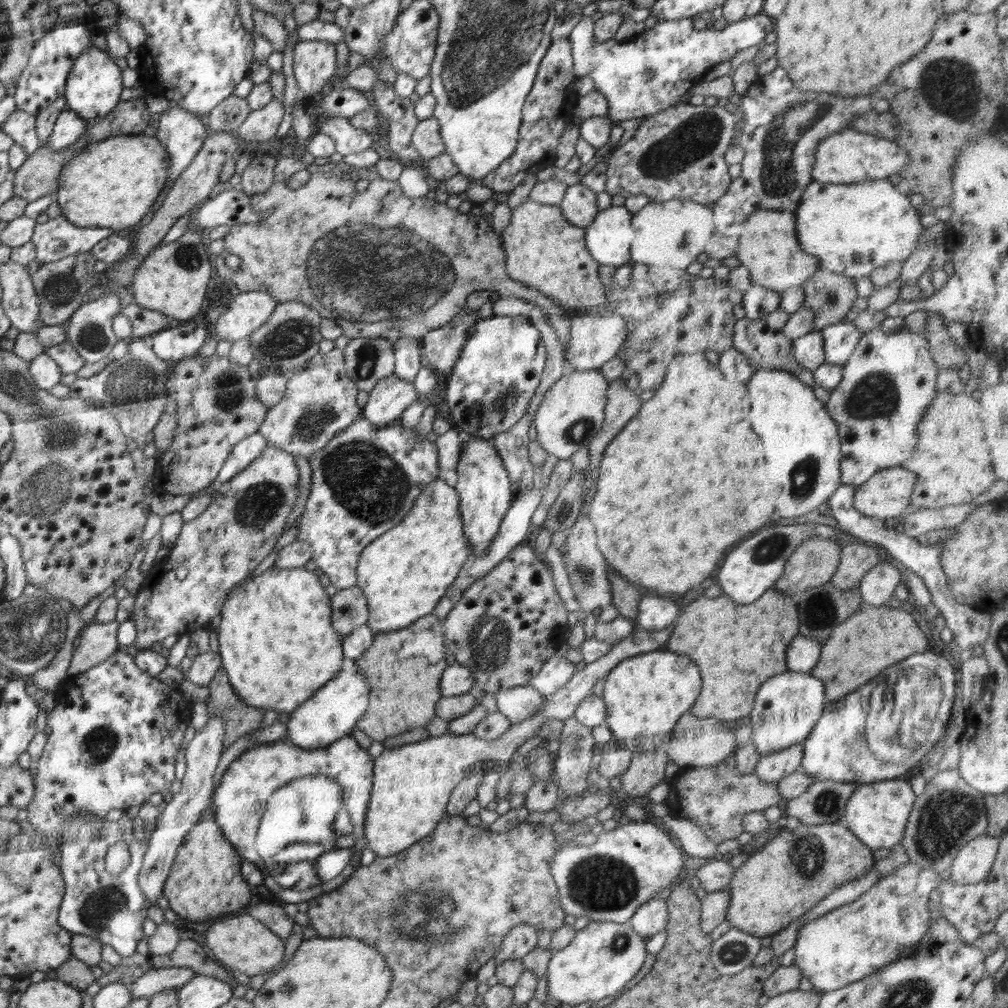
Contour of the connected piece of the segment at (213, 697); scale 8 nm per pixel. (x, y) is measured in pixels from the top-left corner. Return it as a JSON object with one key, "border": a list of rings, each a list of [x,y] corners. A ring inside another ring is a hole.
{"border":[[[222,672],[207,686],[210,696],[205,703],[209,716],[219,716],[222,713],[225,720],[224,750],[238,738],[263,726],[265,710],[242,702],[230,685],[227,674]]]}

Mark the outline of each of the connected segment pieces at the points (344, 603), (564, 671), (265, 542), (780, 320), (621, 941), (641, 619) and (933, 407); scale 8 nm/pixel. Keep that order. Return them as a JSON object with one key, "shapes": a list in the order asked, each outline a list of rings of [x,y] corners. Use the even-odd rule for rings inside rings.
{"shapes":[[[[359,586],[337,590],[331,596],[332,628],[341,640],[368,620],[367,598]]],[[[552,655],[542,666],[540,673],[529,682],[543,695],[551,695],[567,684],[577,672],[575,664],[566,659],[566,655]]],[[[268,445],[260,458],[256,458],[246,470],[218,487],[217,495],[212,497],[208,508],[198,518],[182,525],[182,532],[170,548],[170,554],[154,565],[135,595],[134,610],[129,619],[134,621],[138,631],[134,646],[139,651],[150,649],[154,642],[162,644],[162,640],[171,634],[190,636],[198,628],[209,626],[210,620],[221,612],[231,588],[260,566],[288,528],[284,526],[300,494],[297,487],[299,480],[295,456]]],[[[782,309],[775,310],[762,318],[750,320],[746,317],[739,318],[735,322],[732,342],[733,347],[747,356],[748,362],[752,365],[769,368],[782,369],[794,375],[801,380],[806,386],[809,386],[816,399],[826,405],[830,391],[823,386],[817,385],[813,379],[813,371],[805,369],[794,356],[793,340],[783,333],[784,325],[788,320],[789,314]]],[[[592,921],[583,930],[576,933],[576,938],[566,948],[554,952],[548,962],[544,977],[549,995],[561,1003],[571,1004],[575,1007],[582,1002],[590,1002],[599,1006],[620,996],[625,984],[630,982],[638,970],[644,966],[644,961],[648,956],[645,940],[645,937],[640,936],[631,928],[628,921],[624,923]]],[[[658,596],[643,598],[638,605],[637,616],[634,618],[637,629],[647,632],[668,628],[679,616],[678,606],[674,601]]],[[[944,391],[937,394],[918,424],[914,454],[901,465],[918,477],[909,504],[920,509],[940,509],[970,502],[996,482],[979,402],[969,393],[956,396]]]]}

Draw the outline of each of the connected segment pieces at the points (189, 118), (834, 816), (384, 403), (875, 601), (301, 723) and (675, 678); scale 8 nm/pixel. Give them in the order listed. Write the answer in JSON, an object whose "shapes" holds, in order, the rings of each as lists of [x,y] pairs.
{"shapes":[[[[172,105],[164,109],[161,114],[159,127],[155,131],[154,137],[164,146],[171,158],[171,167],[169,168],[169,175],[165,184],[166,190],[164,190],[164,194],[166,194],[170,190],[172,182],[179,178],[181,172],[184,172],[184,169],[192,162],[196,153],[202,148],[205,138],[209,135],[210,131],[204,118],[198,118],[198,116],[189,113],[179,105]]],[[[815,780],[806,792],[786,800],[784,814],[806,825],[842,822],[848,799],[857,787],[853,782]]],[[[396,375],[379,380],[369,395],[362,415],[377,428],[398,422],[402,412],[419,397],[412,381],[402,380]]],[[[891,558],[875,564],[858,584],[863,602],[875,607],[888,605],[896,586],[904,579],[902,576],[900,570],[891,563]]],[[[354,668],[341,669],[334,679],[290,713],[285,739],[300,748],[323,749],[355,730],[356,723],[368,708],[368,703],[369,686],[366,675],[362,671],[358,674],[358,670]]],[[[661,648],[639,655],[634,655],[619,662],[615,668],[605,677],[602,700],[605,702],[605,722],[616,738],[636,738],[636,734],[646,734],[648,730],[652,734],[666,734],[676,726],[678,719],[688,713],[692,704],[700,694],[700,670],[698,666],[688,658],[680,654]]]]}

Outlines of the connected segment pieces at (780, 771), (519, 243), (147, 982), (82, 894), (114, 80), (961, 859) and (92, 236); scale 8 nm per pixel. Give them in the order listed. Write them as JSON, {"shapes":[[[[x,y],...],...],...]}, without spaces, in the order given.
{"shapes":[[[[798,743],[782,750],[761,755],[753,773],[762,782],[778,782],[800,767],[802,759],[803,743]]],[[[527,200],[512,210],[510,223],[502,232],[505,250],[505,269],[507,275],[516,282],[521,282],[544,296],[552,299],[556,305],[562,306],[566,315],[573,317],[589,314],[604,316],[608,313],[605,286],[598,278],[600,263],[592,258],[585,247],[585,229],[570,224],[562,214],[558,205],[539,204]]],[[[188,967],[151,968],[132,983],[132,998],[149,998],[159,992],[183,987],[197,972]]],[[[80,817],[70,819],[61,826],[63,843],[59,852],[59,863],[62,864],[61,872],[66,872],[66,884],[70,884],[70,892],[66,892],[66,904],[62,904],[62,920],[58,925],[74,934],[83,934],[95,939],[103,946],[111,947],[120,954],[120,957],[130,957],[136,953],[136,946],[142,940],[142,922],[147,919],[148,909],[151,907],[146,902],[145,894],[138,884],[138,874],[144,863],[144,852],[130,850],[130,864],[120,873],[120,876],[110,876],[105,867],[105,856],[112,844],[120,840],[118,821],[106,822],[106,819],[94,817]]],[[[90,45],[82,56],[74,62],[74,68],[69,73],[65,86],[65,103],[68,109],[79,114],[84,120],[102,118],[110,114],[120,103],[122,92],[122,74],[120,68],[110,60],[108,54]]],[[[982,835],[964,845],[949,866],[950,881],[960,884],[976,884],[988,877],[997,850],[999,837]]],[[[59,215],[43,224],[36,223],[30,242],[36,245],[36,263],[41,265],[68,255],[88,252],[115,232],[113,228],[76,226]]]]}

